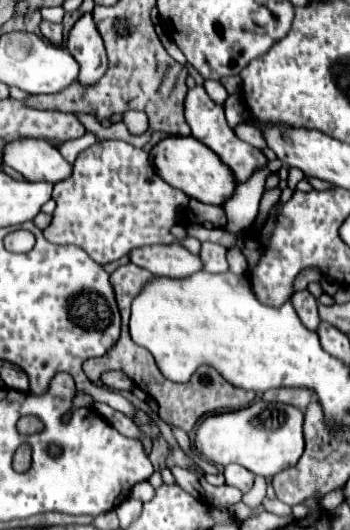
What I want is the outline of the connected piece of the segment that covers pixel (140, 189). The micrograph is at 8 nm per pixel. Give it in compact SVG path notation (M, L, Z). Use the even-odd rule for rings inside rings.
M98 141L78 155L72 177L54 185L52 199L56 201L56 209L52 213L52 223L44 229L44 237L54 245L76 245L96 263L104 265L128 255L136 247L172 243L170 227L176 223L176 213L188 205L190 197L156 175L150 155L144 149L136 149L124 141Z

